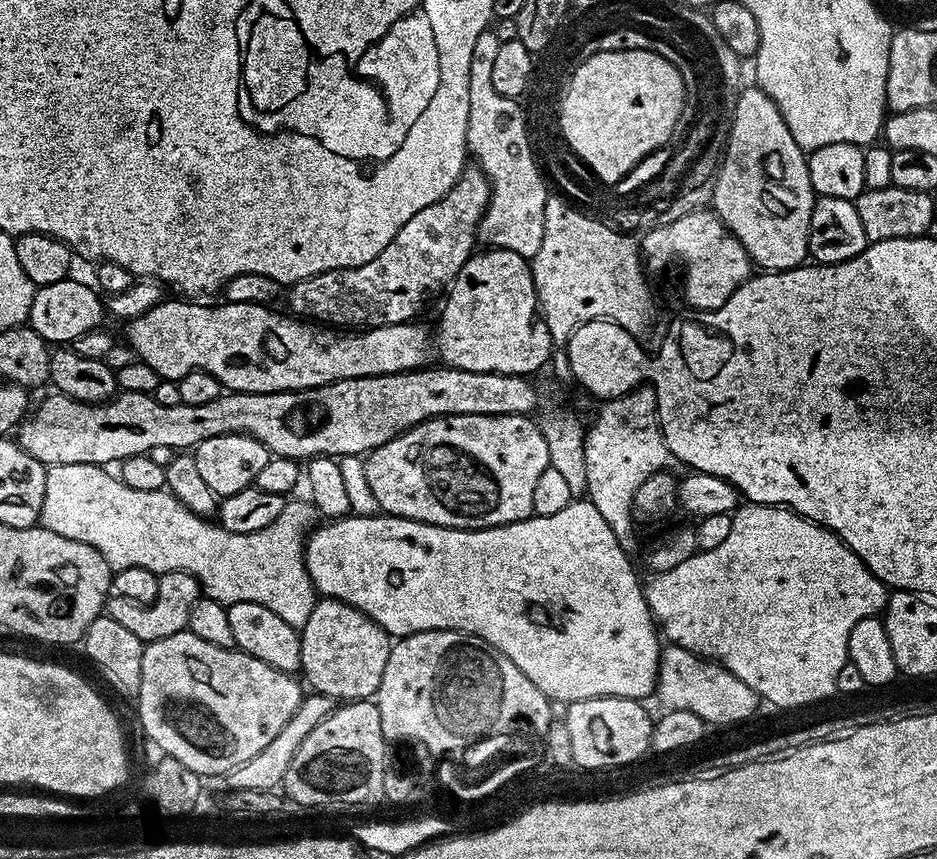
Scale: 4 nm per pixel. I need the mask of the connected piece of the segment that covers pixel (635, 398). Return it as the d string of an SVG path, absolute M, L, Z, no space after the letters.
M641 386L635 391L630 391L624 396L616 399L609 399L599 406L600 413L596 416L596 421L587 425L585 438L585 458L586 458L586 486L588 487L587 499L592 501L594 510L606 518L610 530L614 530L616 541L624 547L625 552L635 553L636 532L632 529L634 516L628 509L632 508L634 494L646 478L654 474L665 471L673 463L670 450L666 446L666 438L660 429L660 419L656 413L656 391L651 386Z

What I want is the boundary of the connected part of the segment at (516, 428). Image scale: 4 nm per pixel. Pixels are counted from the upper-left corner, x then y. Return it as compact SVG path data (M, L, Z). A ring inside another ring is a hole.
M458 414L457 416L436 416L432 420L422 422L410 430L406 430L401 436L396 436L390 442L378 446L374 451L367 453L364 464L364 480L368 483L368 492L376 499L376 504L381 513L397 516L398 518L410 518L414 522L426 522L434 526L446 526L447 528L493 528L494 526L506 526L510 522L522 522L529 520L534 515L534 489L542 470L549 468L550 453L546 446L546 438L543 437L541 425L531 415L523 416L475 416L474 414Z

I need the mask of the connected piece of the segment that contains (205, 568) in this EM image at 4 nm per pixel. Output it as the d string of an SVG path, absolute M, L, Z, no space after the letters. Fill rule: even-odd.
M98 464L51 465L46 474L46 498L42 502L39 523L45 528L54 530L54 534L62 534L62 538L74 538L78 542L86 542L86 546L94 546L94 550L98 550L98 554L102 554L102 558L106 558L106 562L113 570L142 567L157 574L185 572L193 576L200 583L203 595L207 599L217 600L218 603L225 606L237 604L238 602L258 602L258 606L266 606L266 610L274 610L274 614L278 614L278 618L282 618L282 622L290 622L290 626L294 626L297 630L306 626L307 620L310 619L310 610L314 610L318 599L316 587L312 584L310 574L304 565L306 541L318 520L316 507L311 502L307 499L289 499L285 503L282 514L278 514L278 518L274 518L274 522L270 522L270 526L262 526L262 530L254 530L250 534L234 534L230 530L217 526L211 519L186 510L186 506L182 506L182 502L178 502L178 498L174 498L171 492L167 490L130 490L130 486L126 486L120 481L119 475L112 473L111 476L108 472L111 471L107 467Z

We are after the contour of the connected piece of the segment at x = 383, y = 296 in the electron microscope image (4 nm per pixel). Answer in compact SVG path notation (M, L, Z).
M478 166L465 167L464 173L454 182L452 189L442 198L438 198L438 202L418 210L418 214L414 214L414 218L410 218L410 222L406 222L406 226L398 230L398 234L394 234L390 246L386 246L386 250L382 250L378 258L370 258L370 262L362 266L326 270L291 285L286 292L286 300L288 296L288 304L293 308L291 311L296 314L308 311L313 316L309 316L313 321L336 330L381 328L415 321L419 317L416 315L423 310L424 303L440 287L443 289L451 285L458 270L462 270L464 263L473 256L478 244L476 227L488 208L491 193L488 175Z

